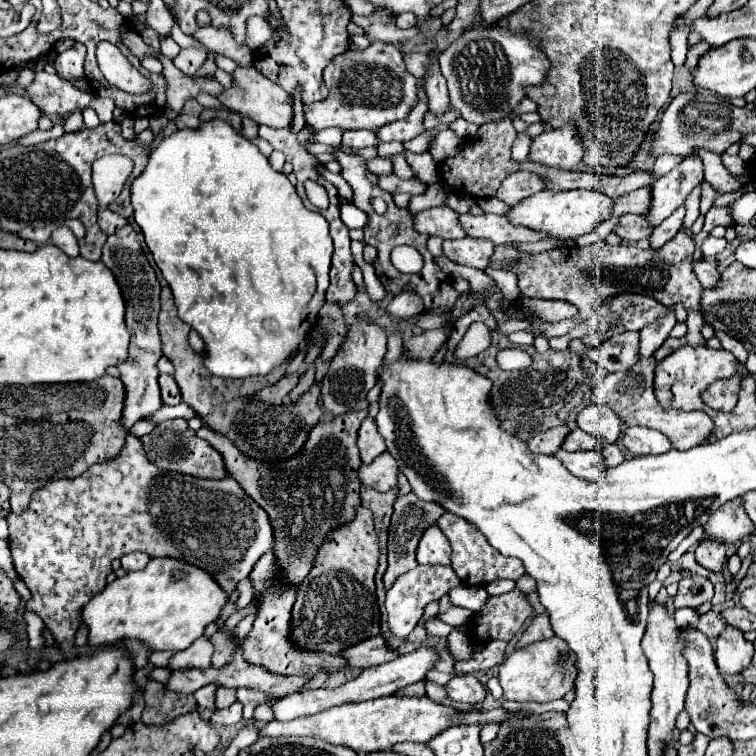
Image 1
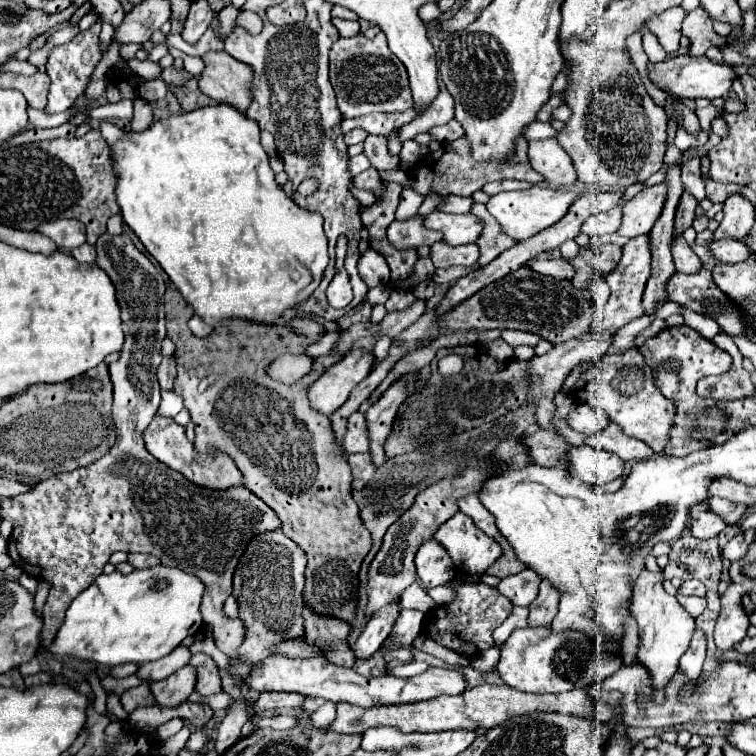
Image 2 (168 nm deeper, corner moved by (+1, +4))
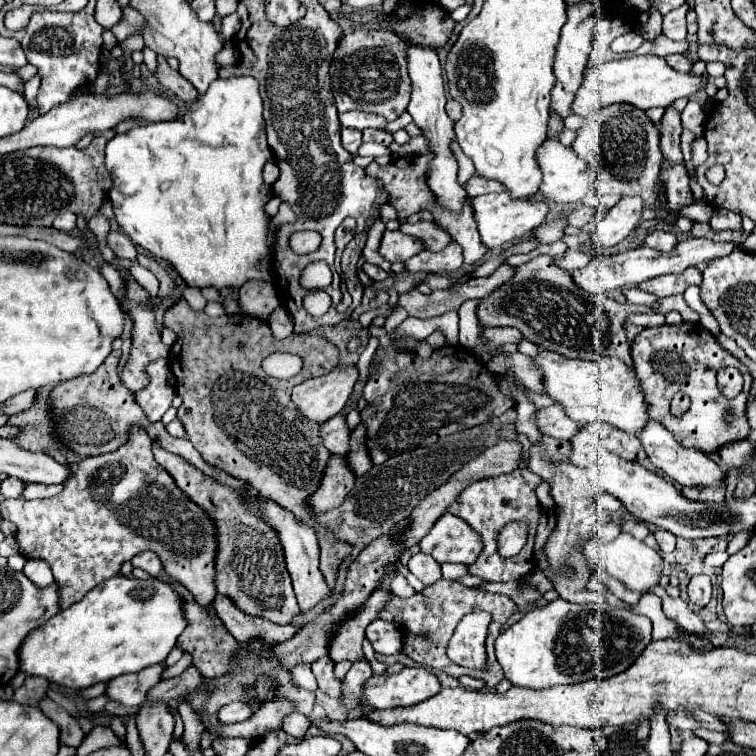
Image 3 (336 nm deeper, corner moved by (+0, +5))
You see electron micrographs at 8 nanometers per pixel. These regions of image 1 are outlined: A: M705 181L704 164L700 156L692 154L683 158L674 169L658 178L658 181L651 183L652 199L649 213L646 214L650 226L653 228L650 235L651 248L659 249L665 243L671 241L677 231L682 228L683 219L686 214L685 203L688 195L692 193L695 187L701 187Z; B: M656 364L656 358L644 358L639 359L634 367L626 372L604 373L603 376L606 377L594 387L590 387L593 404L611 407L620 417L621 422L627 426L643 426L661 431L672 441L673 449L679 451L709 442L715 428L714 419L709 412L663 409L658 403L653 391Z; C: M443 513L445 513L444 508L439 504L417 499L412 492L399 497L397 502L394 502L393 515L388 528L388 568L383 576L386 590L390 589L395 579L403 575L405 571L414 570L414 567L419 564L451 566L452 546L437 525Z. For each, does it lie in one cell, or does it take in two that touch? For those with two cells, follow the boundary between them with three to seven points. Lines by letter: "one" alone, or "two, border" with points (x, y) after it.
A: two, border (682, 205), (667, 216), (653, 228)
B: one
C: two, border (436, 524), (429, 526), (421, 534), (417, 542), (414, 555), (419, 563)

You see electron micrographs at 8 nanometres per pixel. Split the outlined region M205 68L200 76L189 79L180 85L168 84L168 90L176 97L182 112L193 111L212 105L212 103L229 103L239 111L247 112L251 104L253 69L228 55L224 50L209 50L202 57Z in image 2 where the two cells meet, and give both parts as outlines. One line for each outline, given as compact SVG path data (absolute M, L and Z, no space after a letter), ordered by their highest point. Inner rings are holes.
M209 50L202 57L205 68L198 76L198 86L201 93L210 97L213 103L229 103L239 111L247 112L251 104L253 69L228 55L224 50Z
M194 77L180 85L168 84L168 90L176 97L182 112L193 111L212 105L213 101L207 95L201 93L198 86L198 78Z

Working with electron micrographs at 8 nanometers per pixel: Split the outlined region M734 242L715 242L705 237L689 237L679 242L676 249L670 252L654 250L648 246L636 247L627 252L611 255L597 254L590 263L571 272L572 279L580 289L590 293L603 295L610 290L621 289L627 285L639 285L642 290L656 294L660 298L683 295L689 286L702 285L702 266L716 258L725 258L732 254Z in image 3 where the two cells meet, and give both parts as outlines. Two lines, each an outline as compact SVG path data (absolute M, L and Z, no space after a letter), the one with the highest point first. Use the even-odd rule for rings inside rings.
M689 237L687 240L680 241L676 249L670 252L645 246L627 250L627 252L618 252L618 254L597 254L592 257L589 264L579 270L575 269L571 275L580 289L590 294L603 295L610 290L621 289L627 285L640 285L641 282L663 276L663 274L679 274L690 267L702 268L711 260L725 258L732 254L736 245L734 242L715 242L705 237Z
M690 267L679 274L663 274L657 278L641 282L639 287L660 298L683 295L689 286L702 285L702 268Z

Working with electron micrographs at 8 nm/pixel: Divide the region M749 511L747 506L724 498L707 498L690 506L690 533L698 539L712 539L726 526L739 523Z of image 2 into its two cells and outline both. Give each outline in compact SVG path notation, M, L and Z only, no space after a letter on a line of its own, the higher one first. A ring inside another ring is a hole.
M710 498L690 506L690 533L698 539L712 539L726 529L726 523L709 506Z
M710 498L709 506L712 508L712 511L720 515L720 518L723 518L723 522L726 523L726 526L737 525L747 511L749 511L747 506L724 498Z

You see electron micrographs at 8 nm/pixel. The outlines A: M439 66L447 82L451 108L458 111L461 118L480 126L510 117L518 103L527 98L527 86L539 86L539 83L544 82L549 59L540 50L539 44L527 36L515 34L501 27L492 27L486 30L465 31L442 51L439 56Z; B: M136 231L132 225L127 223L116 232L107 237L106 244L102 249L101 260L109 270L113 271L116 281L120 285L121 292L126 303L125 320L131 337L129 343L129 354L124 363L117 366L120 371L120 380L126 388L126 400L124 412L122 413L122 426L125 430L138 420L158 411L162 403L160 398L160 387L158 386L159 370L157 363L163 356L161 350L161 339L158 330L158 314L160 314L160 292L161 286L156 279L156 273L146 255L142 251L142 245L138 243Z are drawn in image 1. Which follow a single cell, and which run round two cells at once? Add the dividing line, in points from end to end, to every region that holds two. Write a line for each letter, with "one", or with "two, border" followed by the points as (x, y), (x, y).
A: one
B: one

